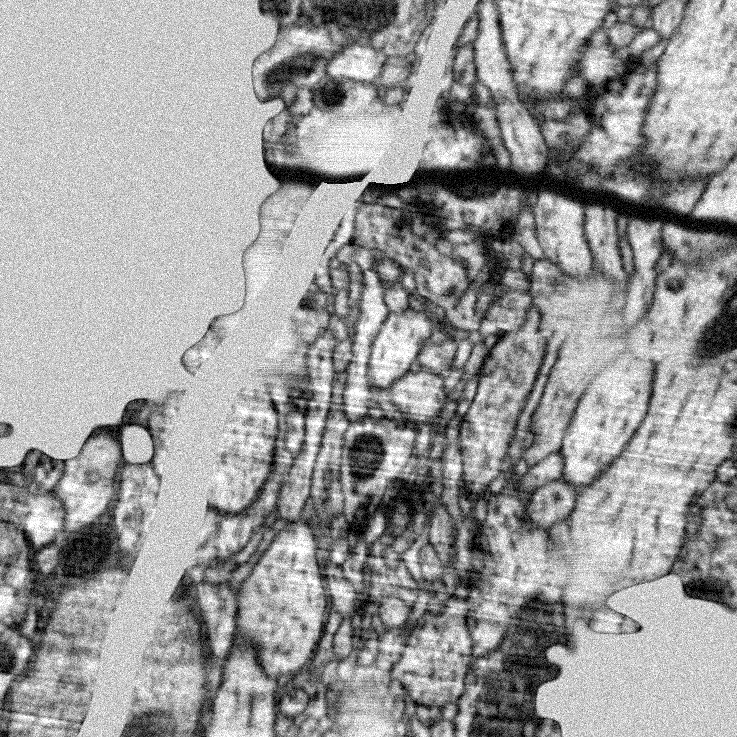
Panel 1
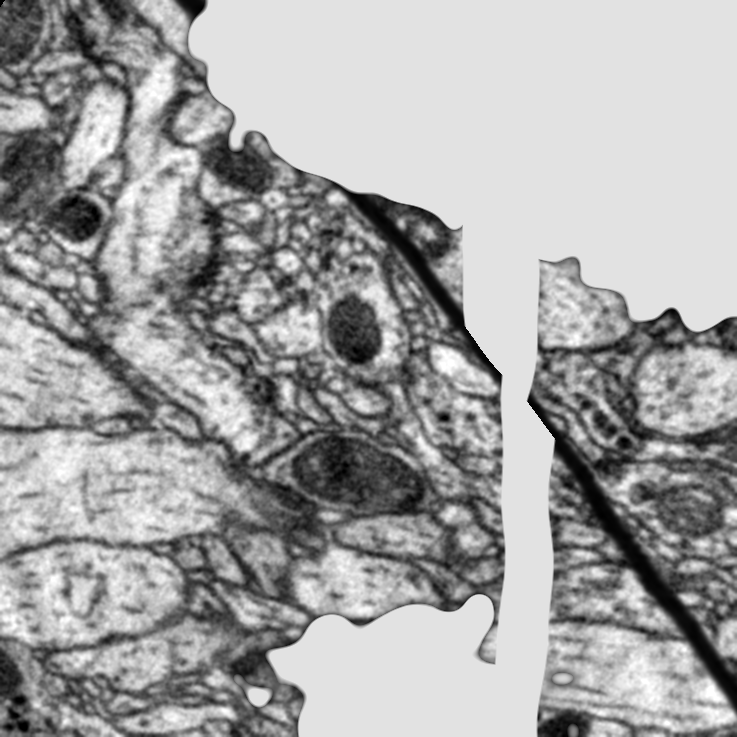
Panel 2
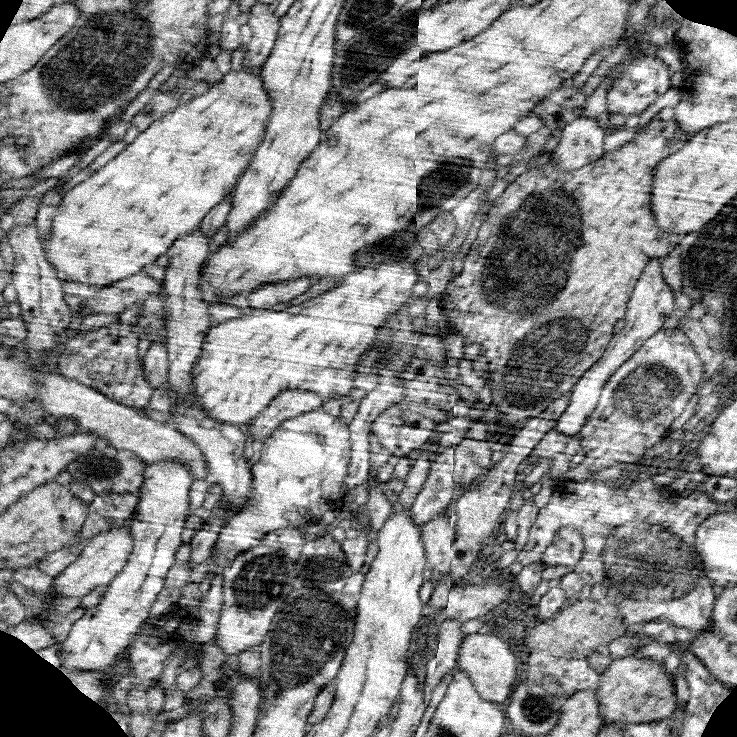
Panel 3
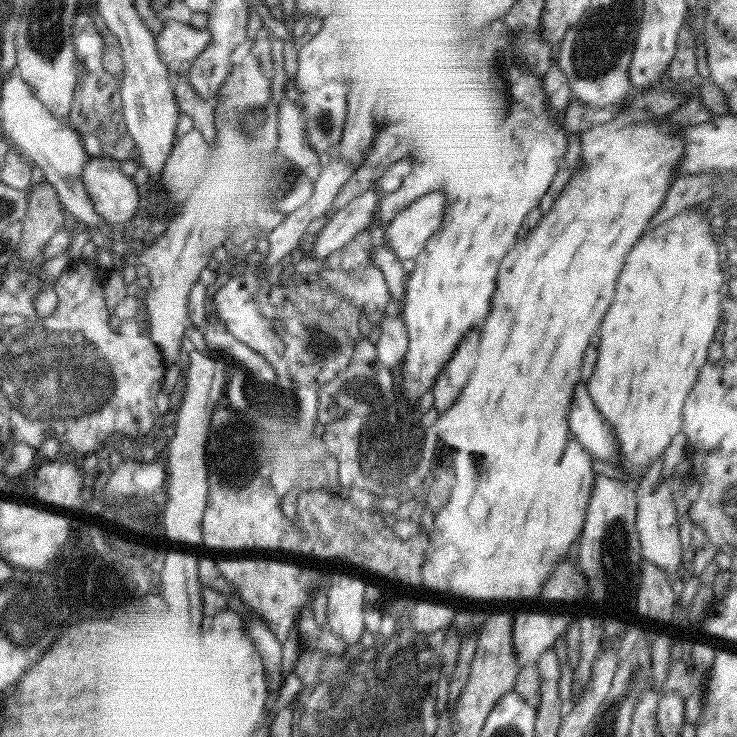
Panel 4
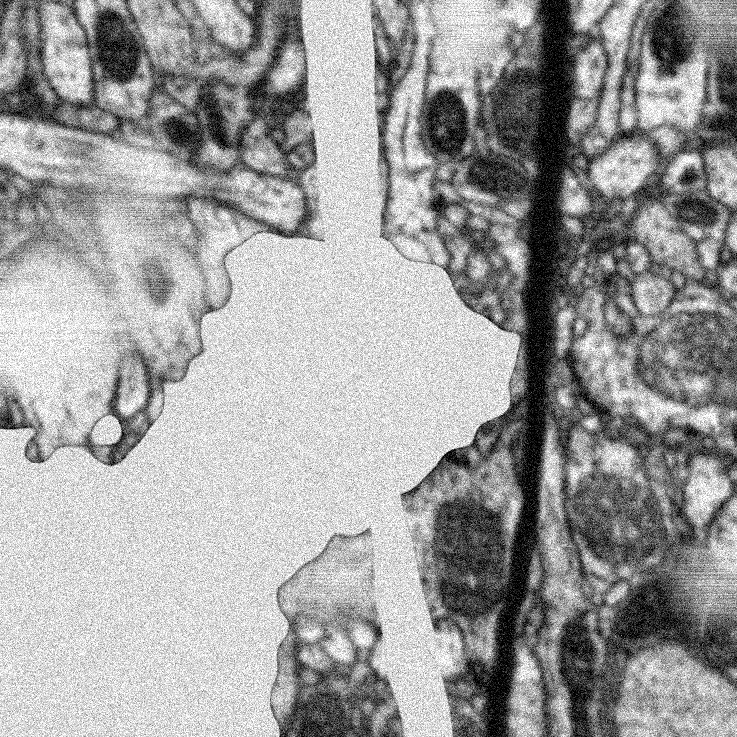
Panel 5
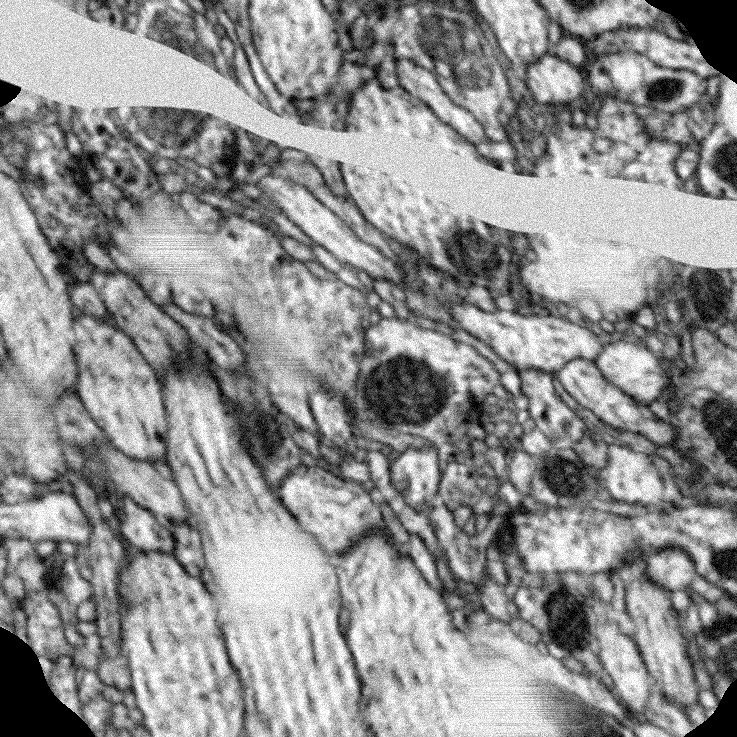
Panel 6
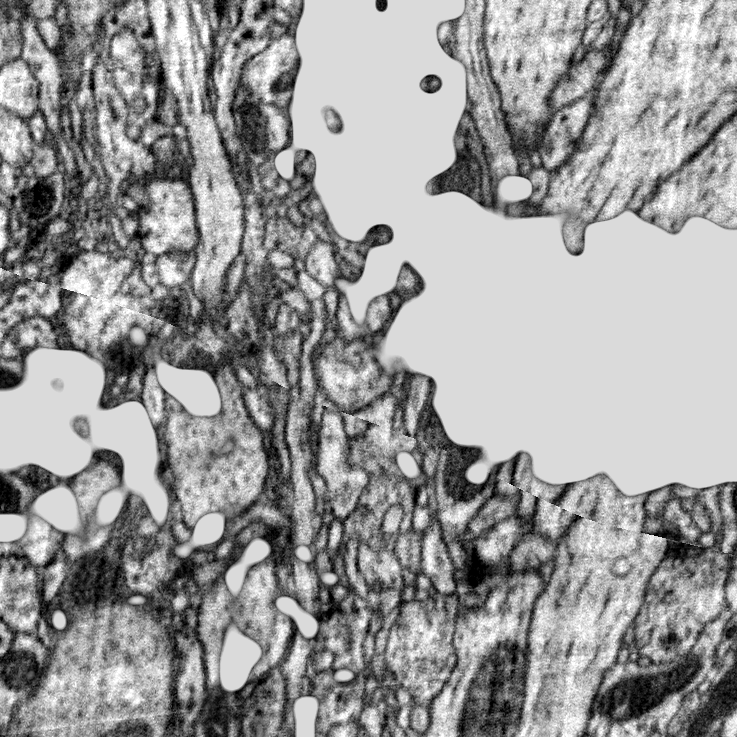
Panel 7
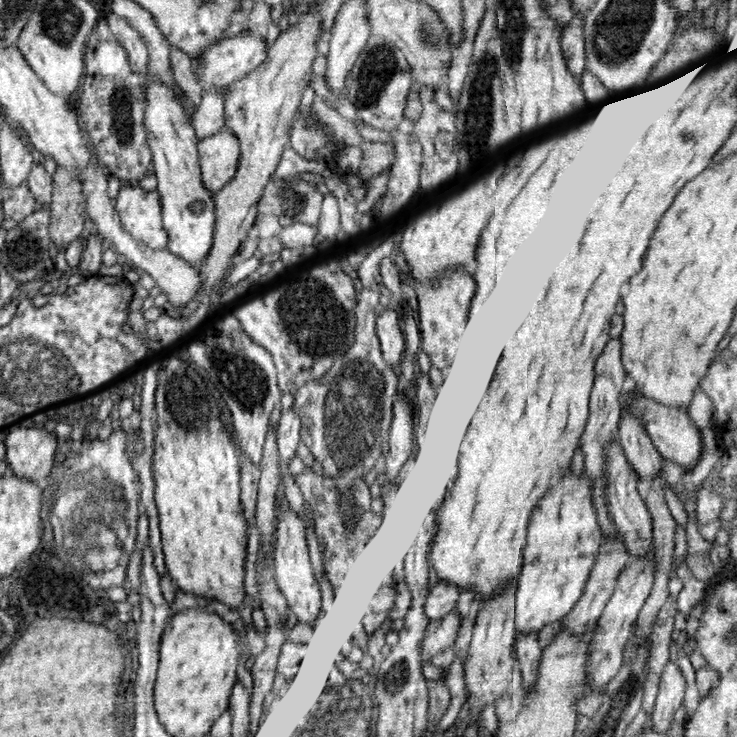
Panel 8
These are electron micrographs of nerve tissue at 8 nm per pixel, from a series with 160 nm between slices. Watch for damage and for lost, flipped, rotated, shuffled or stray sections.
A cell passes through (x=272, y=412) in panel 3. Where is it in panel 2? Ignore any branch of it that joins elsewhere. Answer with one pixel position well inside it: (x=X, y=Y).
(x=365, y=402)

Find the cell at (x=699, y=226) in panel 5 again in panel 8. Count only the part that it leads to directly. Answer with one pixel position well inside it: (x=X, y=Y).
(x=19, y=203)

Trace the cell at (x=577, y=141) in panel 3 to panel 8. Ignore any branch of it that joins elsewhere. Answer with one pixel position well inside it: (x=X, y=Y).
(x=294, y=572)

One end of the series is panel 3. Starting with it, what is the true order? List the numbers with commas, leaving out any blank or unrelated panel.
3, 5, 4, 8, 6, 2, 7, 1

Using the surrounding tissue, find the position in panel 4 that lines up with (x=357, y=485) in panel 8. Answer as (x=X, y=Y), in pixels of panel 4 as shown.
(x=389, y=521)

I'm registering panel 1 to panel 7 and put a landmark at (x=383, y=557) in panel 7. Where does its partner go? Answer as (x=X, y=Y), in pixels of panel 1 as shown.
(x=400, y=554)

